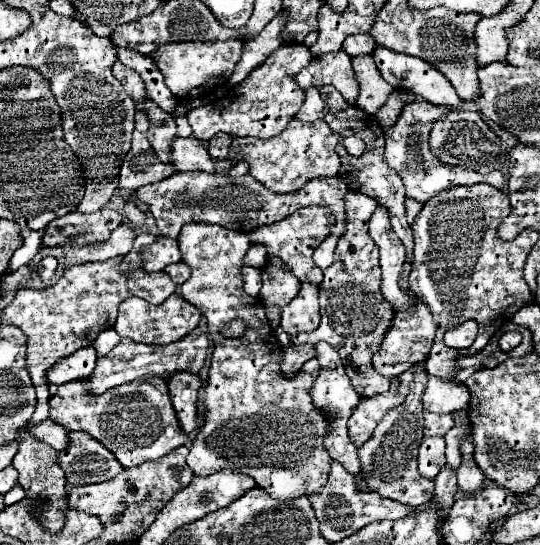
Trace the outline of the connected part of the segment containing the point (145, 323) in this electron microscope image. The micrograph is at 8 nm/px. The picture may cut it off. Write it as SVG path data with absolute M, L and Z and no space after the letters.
M174 294L174 296L168 296L162 304L150 304L142 298L136 298L136 296L130 296L126 298L120 306L118 306L118 318L116 318L116 324L114 324L114 330L120 334L120 336L126 336L134 342L142 342L142 344L158 344L158 346L164 346L164 344L170 344L170 342L176 342L180 340L182 336L186 336L188 332L192 332L200 322L200 310L194 308L192 304L188 304L182 296Z

